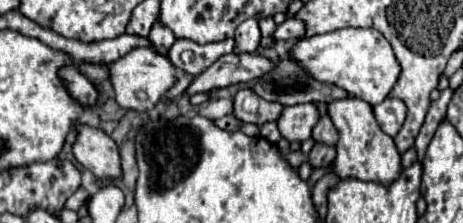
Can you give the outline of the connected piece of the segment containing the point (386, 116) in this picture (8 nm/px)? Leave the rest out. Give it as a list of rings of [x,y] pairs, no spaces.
[[[385,98],[377,106],[373,106],[373,112],[375,112],[375,118],[377,118],[381,130],[389,136],[395,136],[403,126],[407,106],[397,98]]]

